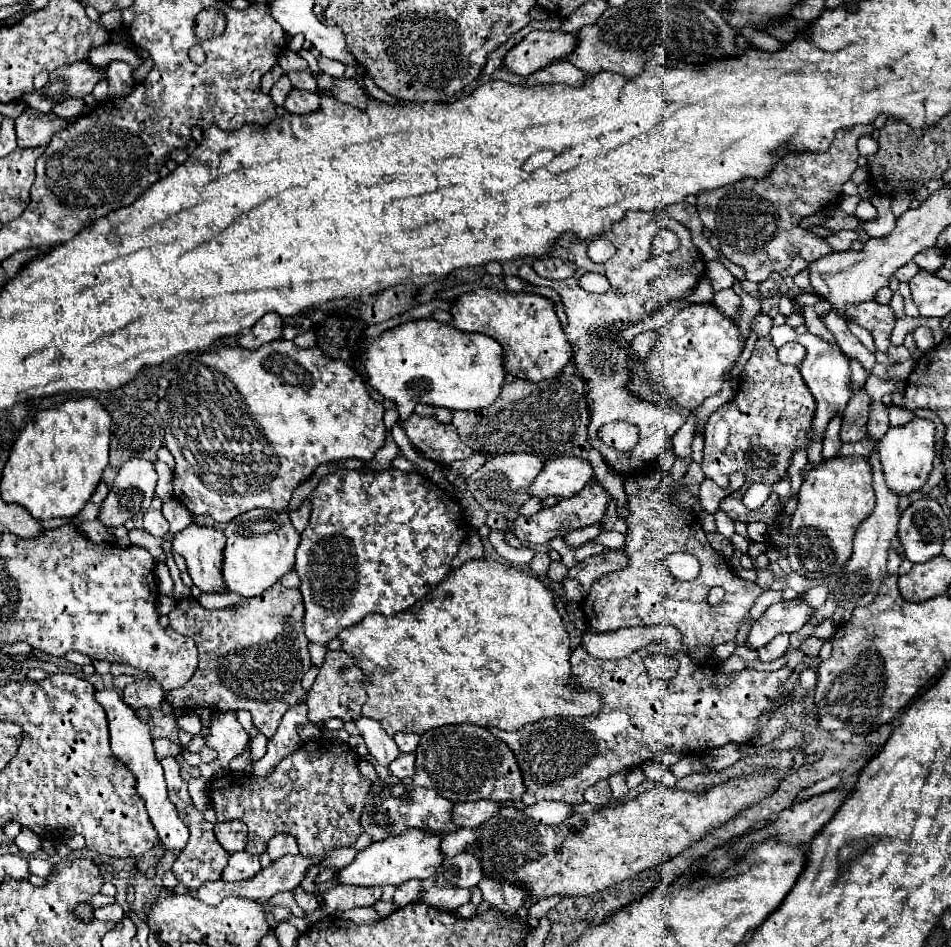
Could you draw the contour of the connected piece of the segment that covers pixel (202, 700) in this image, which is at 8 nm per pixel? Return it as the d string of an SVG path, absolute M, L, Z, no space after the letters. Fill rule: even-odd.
M281 584L271 586L271 590L265 590L261 596L243 600L235 606L223 608L223 610L205 610L199 606L195 598L179 600L175 610L169 614L171 628L183 636L191 636L199 650L199 666L191 680L181 686L179 690L173 690L167 694L167 702L173 708L193 712L195 708L209 706L213 712L237 712L237 710L249 710L253 714L255 728L271 738L277 732L277 726L283 718L283 714L303 702L303 674L311 668L309 662L309 642L303 634L303 596L299 588L285 588Z

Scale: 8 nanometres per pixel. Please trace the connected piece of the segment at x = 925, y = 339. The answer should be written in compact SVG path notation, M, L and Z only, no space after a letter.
M919 326L919 328L915 330L915 344L917 344L919 350L925 350L925 352L935 346L933 334L931 334L931 330L929 330L927 326Z

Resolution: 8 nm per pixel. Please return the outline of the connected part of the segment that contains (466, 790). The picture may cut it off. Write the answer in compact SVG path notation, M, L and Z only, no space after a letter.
M457 724L427 730L421 734L421 742L415 754L415 786L439 790L439 794L451 802L493 800L501 804L507 800L521 800L525 792L515 754L487 728L475 724Z

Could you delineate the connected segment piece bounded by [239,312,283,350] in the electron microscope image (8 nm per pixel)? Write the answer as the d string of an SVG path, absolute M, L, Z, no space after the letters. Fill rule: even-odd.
M275 312L265 314L251 330L247 330L247 332L241 334L239 346L255 350L261 344L267 344L271 340L281 338L281 328L283 328L283 320L281 320L279 314L275 314Z

